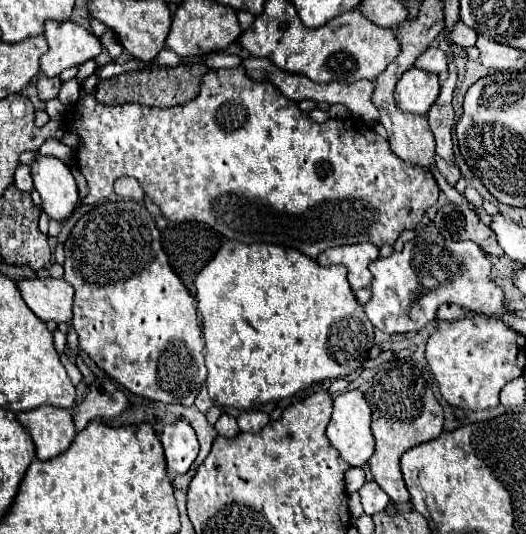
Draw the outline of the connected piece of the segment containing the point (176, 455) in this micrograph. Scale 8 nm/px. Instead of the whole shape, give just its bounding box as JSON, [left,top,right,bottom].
[160,420,200,474]

